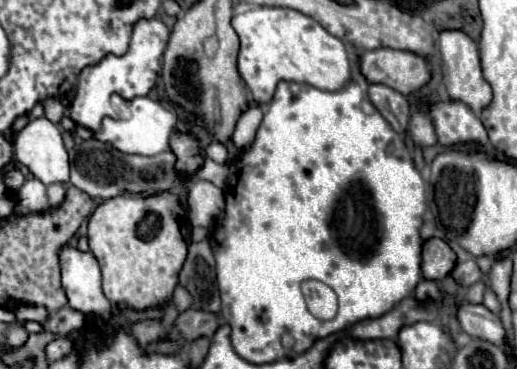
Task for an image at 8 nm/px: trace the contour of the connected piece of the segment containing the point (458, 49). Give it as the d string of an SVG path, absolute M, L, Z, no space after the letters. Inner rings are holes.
M443 29L439 33L439 51L447 69L447 93L451 99L463 101L467 107L471 107L475 113L479 113L483 107L491 103L491 85L483 79L481 71L481 59L475 39L469 37L463 29Z

